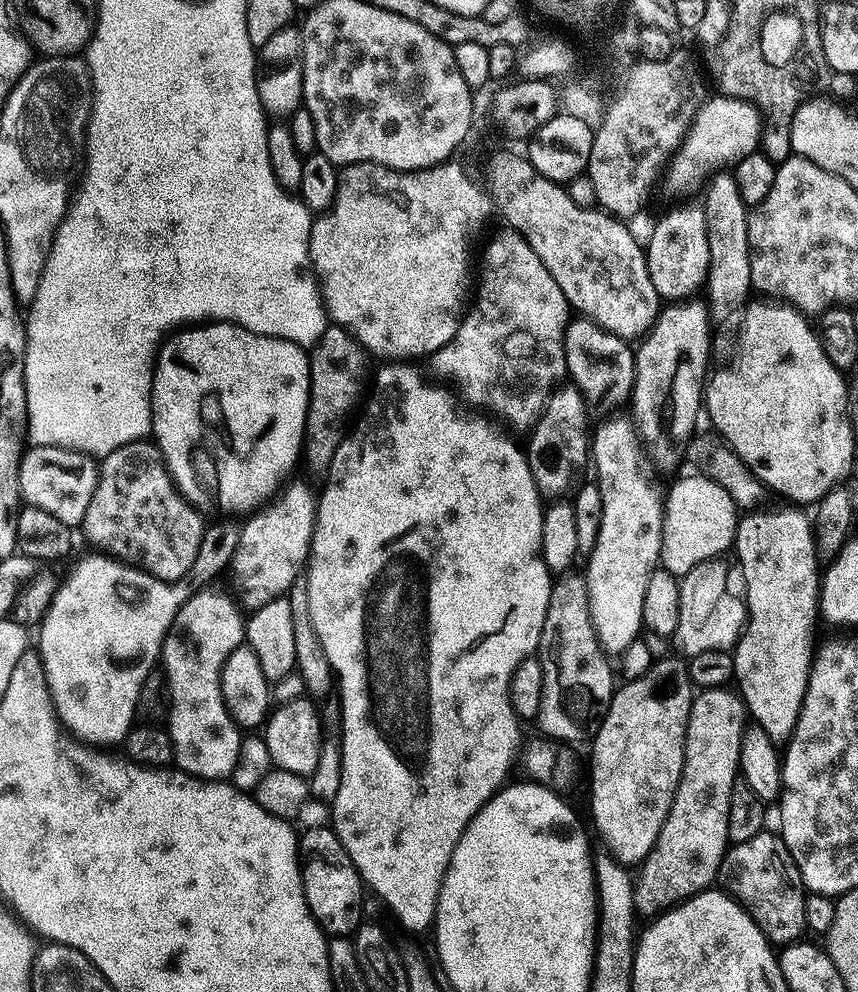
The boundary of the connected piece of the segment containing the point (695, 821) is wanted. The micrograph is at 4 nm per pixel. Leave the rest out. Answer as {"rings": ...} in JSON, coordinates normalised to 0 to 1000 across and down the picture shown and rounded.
{"rings":[[[845,692],[823,694],[808,701],[804,724],[800,732],[797,771],[790,788],[790,796],[786,800],[779,824],[776,829],[772,829],[772,837],[758,861],[745,872],[746,883],[744,879],[739,887],[741,893],[739,909],[741,918],[747,924],[760,925],[768,920],[777,919],[793,908],[803,907],[815,899],[829,896],[836,890],[839,874],[844,868],[844,860],[851,854],[848,845],[851,800],[862,782],[865,746],[873,730],[872,713],[867,711],[867,705],[862,703],[861,697]]]}

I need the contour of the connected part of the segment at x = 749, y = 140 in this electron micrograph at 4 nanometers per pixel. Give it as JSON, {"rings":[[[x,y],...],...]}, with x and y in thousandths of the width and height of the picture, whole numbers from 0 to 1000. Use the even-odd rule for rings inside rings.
{"rings":[[[834,95],[831,101],[830,98],[822,100],[809,119],[801,140],[781,162],[781,177],[783,173],[784,183],[807,185],[810,181],[819,182],[833,171],[844,171],[858,166],[865,159],[869,159],[869,155],[882,152],[887,148],[892,130],[890,117],[873,101],[861,101],[843,95]]]}

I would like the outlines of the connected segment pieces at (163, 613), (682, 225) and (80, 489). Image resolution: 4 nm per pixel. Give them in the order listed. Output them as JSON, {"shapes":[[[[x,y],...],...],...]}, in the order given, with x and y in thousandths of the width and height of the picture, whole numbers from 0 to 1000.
{"shapes":[[[[110,558],[114,560],[103,560],[99,565],[93,565],[79,577],[79,582],[64,594],[61,605],[57,607],[56,615],[44,629],[47,635],[47,657],[44,664],[51,669],[51,683],[54,686],[54,697],[61,701],[61,707],[65,713],[65,720],[70,723],[70,729],[89,745],[98,747],[108,752],[135,752],[143,747],[150,736],[156,732],[156,727],[161,722],[160,710],[167,690],[171,681],[183,672],[189,661],[191,644],[207,619],[212,608],[209,592],[202,591],[197,586],[179,583],[174,577],[167,577],[160,570],[146,569],[145,566],[134,564],[125,558]]],[[[815,205],[793,206],[783,210],[760,230],[760,239],[753,242],[753,257],[758,284],[762,284],[762,292],[769,297],[770,303],[787,304],[800,302],[812,297],[811,294],[822,289],[825,280],[825,265],[828,264],[828,248],[825,247],[825,229],[821,219],[821,211]]],[[[48,448],[34,451],[23,464],[23,499],[29,509],[54,514],[54,518],[63,518],[68,526],[89,534],[94,531],[100,522],[100,512],[110,502],[110,494],[117,485],[117,474],[113,465],[101,456],[91,456],[86,452],[64,452]]]]}

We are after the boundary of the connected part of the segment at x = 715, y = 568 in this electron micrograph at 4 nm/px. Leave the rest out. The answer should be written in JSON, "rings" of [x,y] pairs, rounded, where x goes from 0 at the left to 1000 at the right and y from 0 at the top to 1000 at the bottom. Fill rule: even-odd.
{"rings":[[[836,563],[809,571],[809,574],[794,582],[791,593],[790,631],[786,642],[801,662],[818,659],[822,655],[854,654],[862,644],[871,624],[868,606],[851,601],[848,595],[848,571],[846,565]]]}

